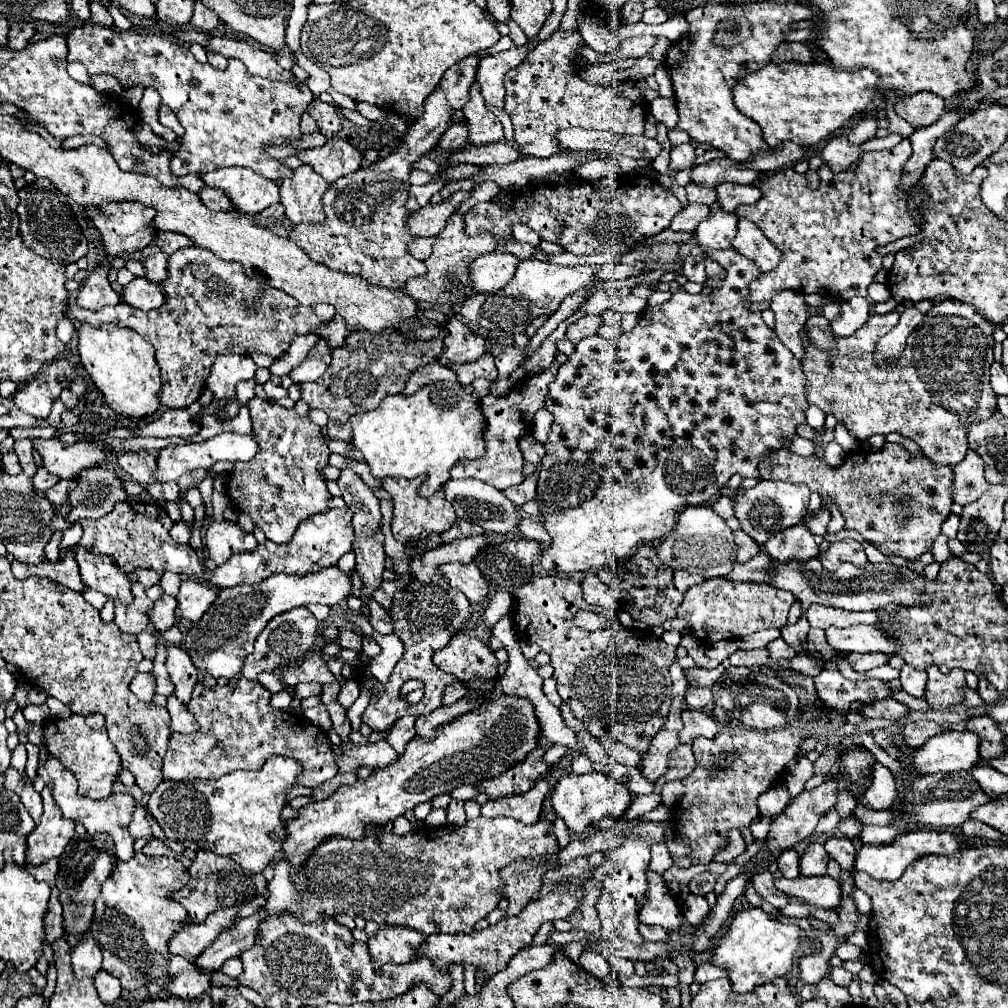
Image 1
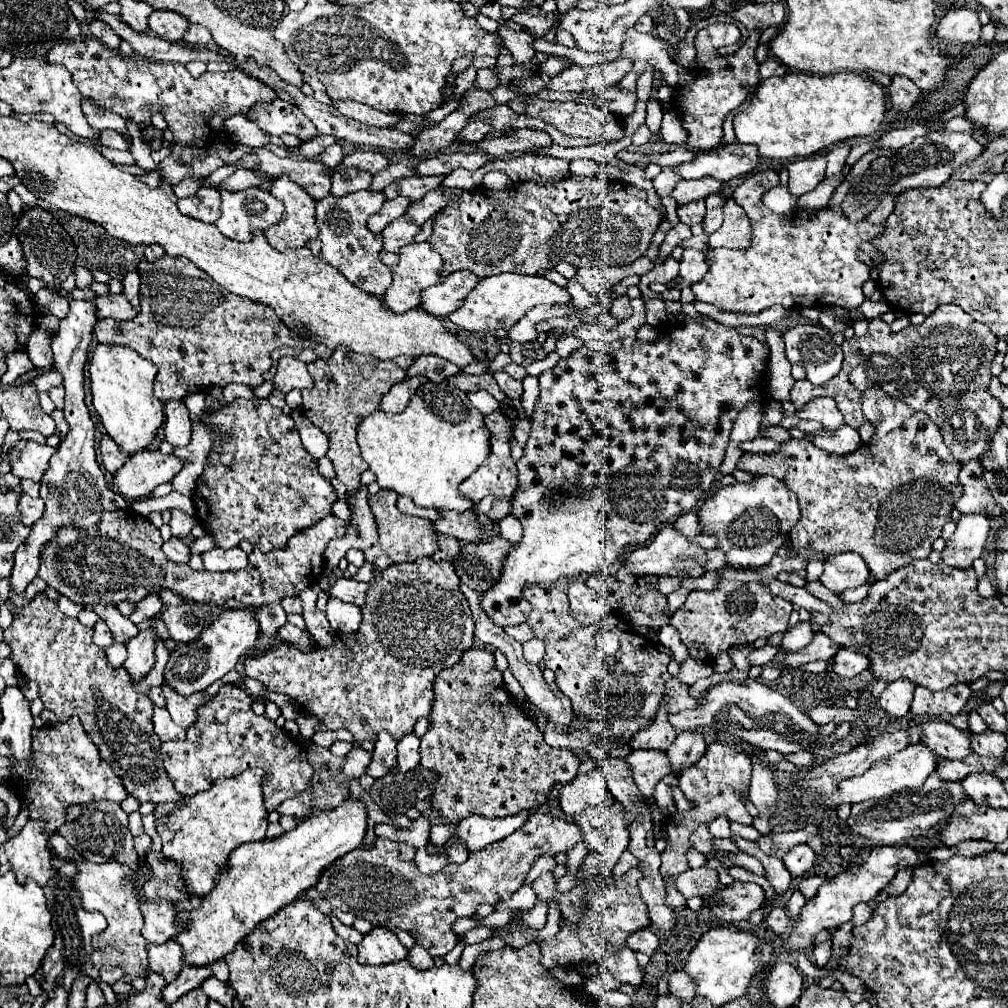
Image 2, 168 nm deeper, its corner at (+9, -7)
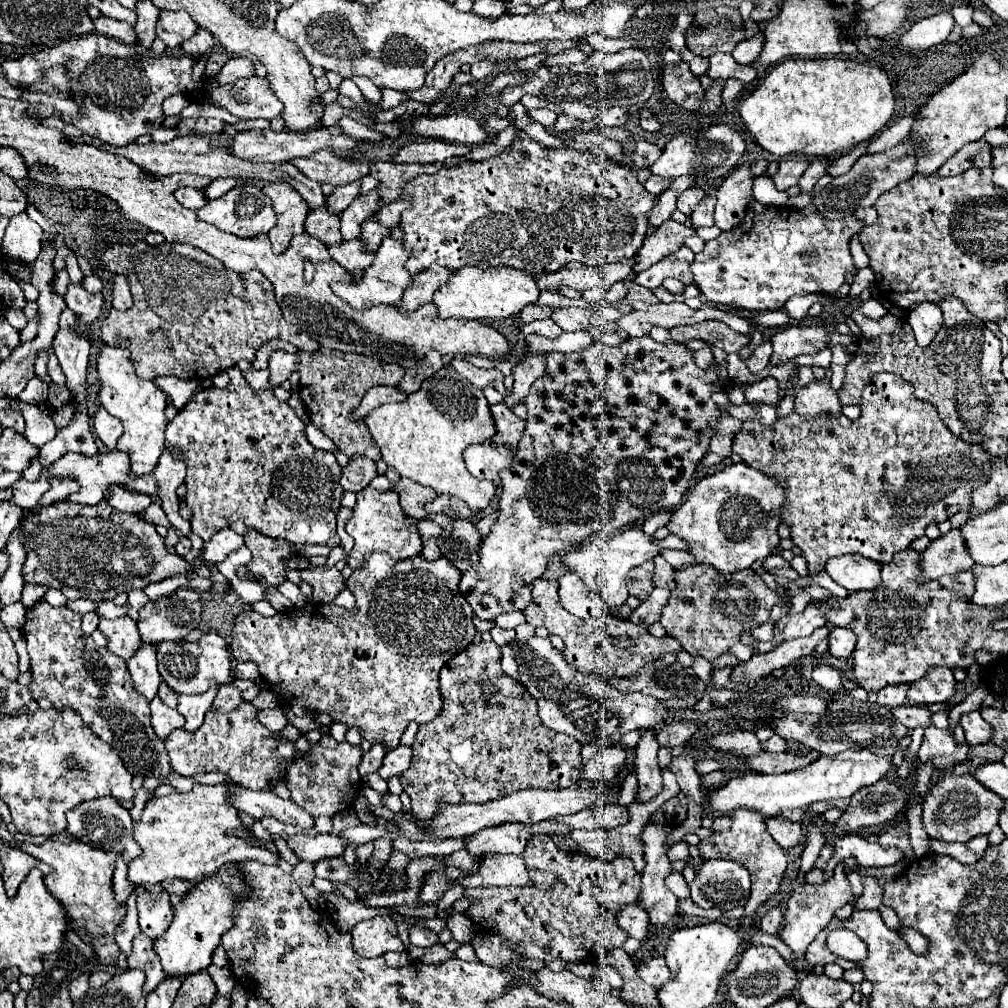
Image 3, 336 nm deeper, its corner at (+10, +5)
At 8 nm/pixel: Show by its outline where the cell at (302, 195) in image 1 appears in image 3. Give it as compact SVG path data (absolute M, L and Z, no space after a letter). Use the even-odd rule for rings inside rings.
M286 180L266 184L262 190L266 196L270 196L278 216L278 224L268 232L268 238L272 242L272 250L280 254L290 244L292 236L304 232L304 220L310 212L310 206Z

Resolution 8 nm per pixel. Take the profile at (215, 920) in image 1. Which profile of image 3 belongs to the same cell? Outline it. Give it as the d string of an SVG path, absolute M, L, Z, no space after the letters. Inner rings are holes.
M138 934L134 938L132 954L128 956L128 966L142 968L146 972L146 984L144 984L146 994L150 994L166 978L160 958L154 952L154 940L150 940L146 934Z

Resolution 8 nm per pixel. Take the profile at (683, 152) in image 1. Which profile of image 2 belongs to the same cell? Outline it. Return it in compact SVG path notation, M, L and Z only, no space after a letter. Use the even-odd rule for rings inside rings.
M663 168L661 174L653 180L653 186L655 186L655 192L663 198L663 196L669 196L673 190L675 190L675 184L681 180L681 176L677 174L675 168Z

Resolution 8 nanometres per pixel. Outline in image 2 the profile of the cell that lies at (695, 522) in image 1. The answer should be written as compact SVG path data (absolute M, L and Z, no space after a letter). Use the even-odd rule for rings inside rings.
M667 524L663 530L659 530L649 544L629 552L625 556L625 566L629 570L631 576L677 576L677 578L699 578L705 574L703 566L705 566L707 558L705 558L705 550L695 546L687 536L679 534L673 524Z

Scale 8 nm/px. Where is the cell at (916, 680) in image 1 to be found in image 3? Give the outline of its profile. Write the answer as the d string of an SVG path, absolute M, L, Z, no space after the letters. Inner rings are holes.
M888 684L878 692L878 704L882 706L902 706L906 704L906 690L908 684Z

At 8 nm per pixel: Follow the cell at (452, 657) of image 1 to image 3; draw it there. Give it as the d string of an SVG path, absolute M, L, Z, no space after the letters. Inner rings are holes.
M472 642L454 656L440 672L440 694L442 710L434 720L418 728L412 744L412 766L402 774L404 790L412 798L412 814L418 820L432 820L440 804L484 804L526 788L560 790L578 782L582 746L578 740L542 726L538 704L534 704L530 692L502 672L500 646L496 642Z

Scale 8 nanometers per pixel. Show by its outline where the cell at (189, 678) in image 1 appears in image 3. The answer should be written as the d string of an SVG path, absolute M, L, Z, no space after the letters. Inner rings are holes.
M212 684L202 694L178 694L178 712L186 718L184 730L198 730L204 722L206 710L212 706L214 696L218 694L218 684Z

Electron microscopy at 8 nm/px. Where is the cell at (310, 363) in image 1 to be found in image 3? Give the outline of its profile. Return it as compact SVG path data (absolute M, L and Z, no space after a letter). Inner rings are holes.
M274 352L274 356L270 356L270 362L268 362L270 384L272 384L272 386L280 386L282 382L286 382L286 380L290 378L290 374L292 374L294 370L298 370L298 366L300 366L298 354Z

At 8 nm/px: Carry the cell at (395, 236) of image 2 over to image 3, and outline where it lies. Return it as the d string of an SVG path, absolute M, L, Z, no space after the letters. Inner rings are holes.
M366 220L366 224L362 226L362 238L368 242L368 246L370 246L370 250L378 250L380 248L380 244L382 244L382 238L386 238L386 236L390 236L390 228L386 228L384 224L380 224L378 220Z

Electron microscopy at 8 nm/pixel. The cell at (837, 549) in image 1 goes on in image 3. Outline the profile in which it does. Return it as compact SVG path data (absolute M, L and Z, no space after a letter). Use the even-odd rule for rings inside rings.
M858 554L838 556L826 562L826 572L832 576L832 580L850 592L878 588L880 568L882 566L878 562Z

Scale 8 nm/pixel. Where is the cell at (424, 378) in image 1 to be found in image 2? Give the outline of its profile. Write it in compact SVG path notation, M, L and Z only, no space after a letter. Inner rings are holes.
M409 378L409 380L403 380L399 384L395 384L381 400L379 404L379 410L381 412L387 412L387 414L399 414L407 408L411 396L417 392L417 388L425 382L425 378Z

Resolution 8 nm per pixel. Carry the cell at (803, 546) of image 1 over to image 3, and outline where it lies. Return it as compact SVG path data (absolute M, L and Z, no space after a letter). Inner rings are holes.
M768 556L768 558L764 560L764 568L766 568L768 572L780 574L780 576L786 576L786 578L792 578L792 580L798 578L798 572L796 572L782 556Z

